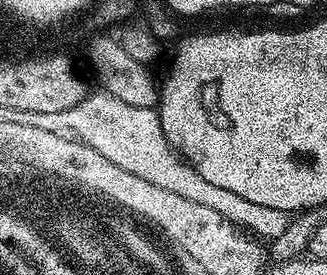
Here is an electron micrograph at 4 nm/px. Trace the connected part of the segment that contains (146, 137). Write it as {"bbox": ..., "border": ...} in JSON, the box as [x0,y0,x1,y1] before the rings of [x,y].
{"bbox":[21,94,291,242],"border":[[[89,94],[86,95],[83,102],[79,102],[79,106],[71,106],[71,110],[59,110],[59,114],[47,114],[46,116],[21,116],[21,120],[29,120],[29,126],[39,126],[39,130],[68,133],[70,137],[91,146],[91,150],[99,150],[99,154],[103,154],[103,158],[107,158],[108,161],[115,162],[115,166],[121,166],[123,170],[151,182],[155,186],[163,186],[163,190],[171,190],[171,194],[179,194],[179,198],[187,198],[190,202],[199,202],[211,210],[216,210],[217,213],[223,214],[223,218],[236,224],[239,229],[262,241],[272,242],[279,238],[291,219],[290,213],[283,210],[271,210],[271,206],[259,206],[255,202],[247,202],[247,198],[239,198],[239,194],[231,194],[231,190],[223,190],[223,186],[211,186],[211,182],[207,182],[191,167],[188,160],[178,154],[176,148],[169,145],[163,134],[161,117],[154,109],[127,106],[127,102],[119,102],[119,98],[114,96]]]}

